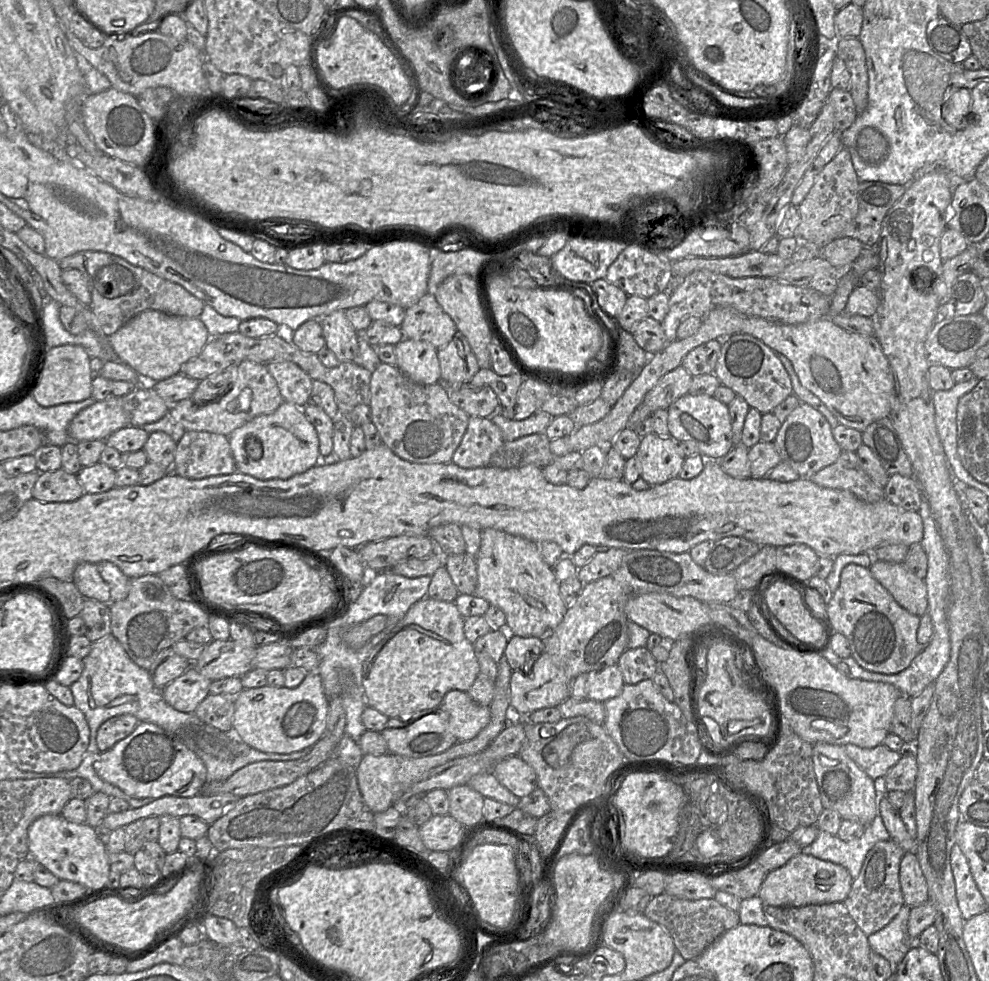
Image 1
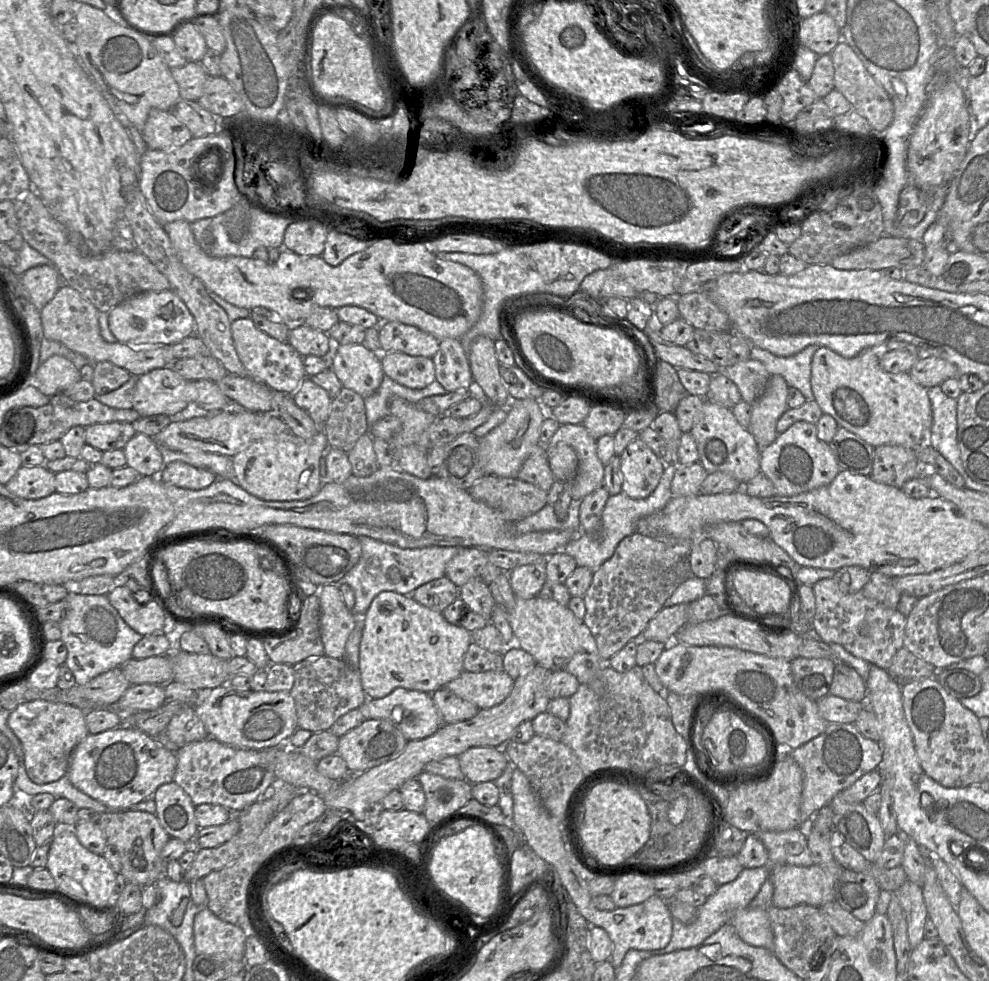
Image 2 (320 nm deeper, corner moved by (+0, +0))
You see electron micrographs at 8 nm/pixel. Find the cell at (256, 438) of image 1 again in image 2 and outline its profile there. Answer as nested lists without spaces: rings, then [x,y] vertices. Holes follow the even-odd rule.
[[[322,431],[312,440],[302,440],[289,434],[287,437],[270,437],[254,441],[232,457],[235,482],[249,494],[265,501],[308,499],[317,494],[324,483],[320,476],[319,461],[328,448]]]

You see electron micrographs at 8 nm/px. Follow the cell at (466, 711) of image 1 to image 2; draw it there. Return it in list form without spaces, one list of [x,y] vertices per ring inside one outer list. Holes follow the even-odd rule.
[[[396,688],[389,695],[380,699],[367,699],[359,708],[365,720],[385,719],[392,722],[407,741],[416,741],[434,734],[442,725],[438,711],[429,693]]]

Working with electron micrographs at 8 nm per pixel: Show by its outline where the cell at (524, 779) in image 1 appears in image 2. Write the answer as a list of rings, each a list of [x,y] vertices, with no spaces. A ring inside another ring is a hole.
[[[472,747],[457,757],[465,779],[471,784],[495,781],[509,763],[502,748],[494,747]]]

